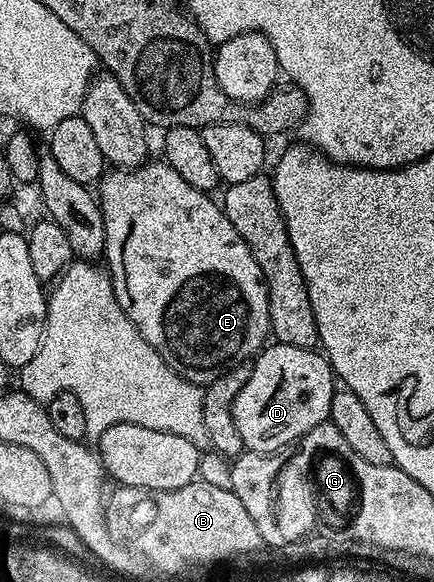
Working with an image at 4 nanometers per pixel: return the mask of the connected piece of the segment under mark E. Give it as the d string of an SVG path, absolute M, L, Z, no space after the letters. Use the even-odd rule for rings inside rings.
M147 160L134 169L118 168L112 173L115 174L107 173L101 179L100 205L104 216L104 236L106 237L104 262L108 267L110 280L114 284L116 300L120 304L124 316L128 316L128 320L132 320L132 324L140 332L140 336L144 336L144 340L150 347L178 373L178 377L205 388L224 375L231 366L257 355L271 337L268 288L264 276L260 272L260 264L256 264L256 256L252 256L252 252L248 248L248 244L244 244L240 232L236 232L236 228L232 228L232 220L228 220L221 205L215 199L213 202L210 199L213 197L207 191L192 188L192 184L188 184L188 180L184 180L184 176L180 176L180 172L176 172L176 168L172 168L164 160L158 160L158 162Z

